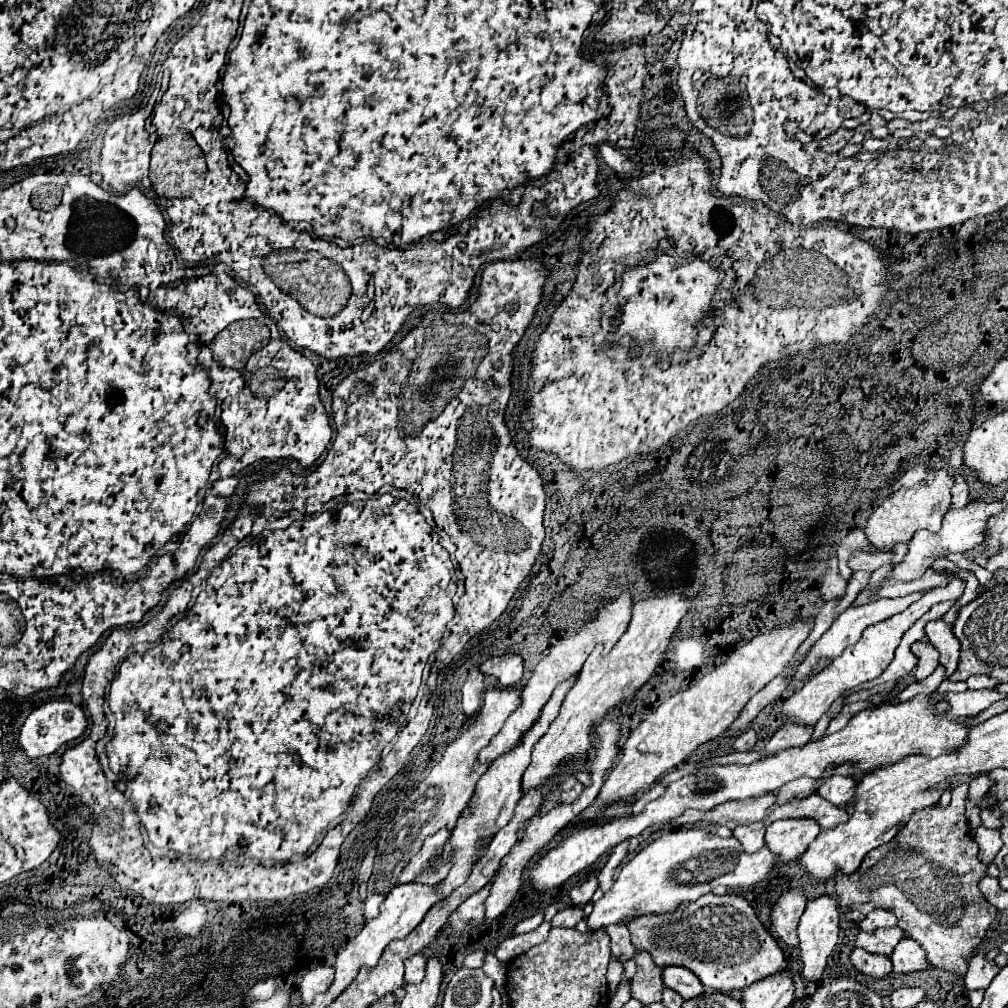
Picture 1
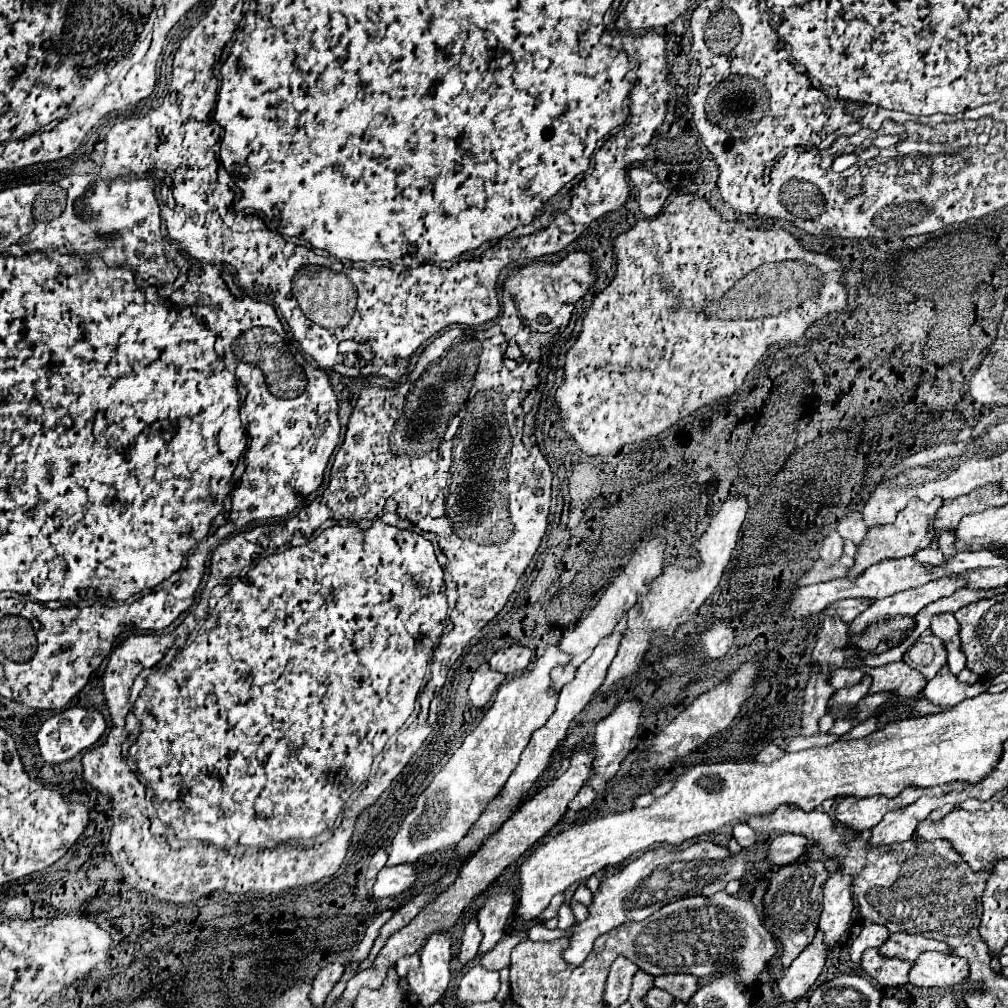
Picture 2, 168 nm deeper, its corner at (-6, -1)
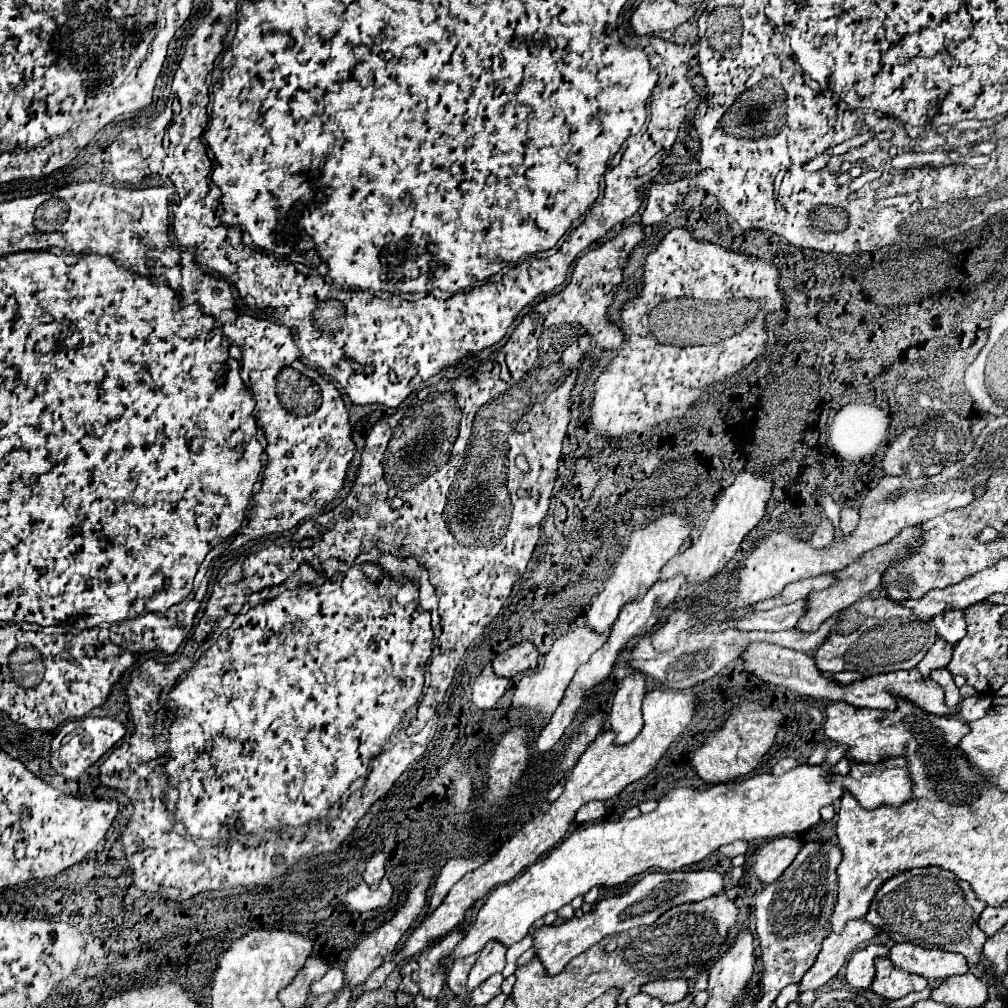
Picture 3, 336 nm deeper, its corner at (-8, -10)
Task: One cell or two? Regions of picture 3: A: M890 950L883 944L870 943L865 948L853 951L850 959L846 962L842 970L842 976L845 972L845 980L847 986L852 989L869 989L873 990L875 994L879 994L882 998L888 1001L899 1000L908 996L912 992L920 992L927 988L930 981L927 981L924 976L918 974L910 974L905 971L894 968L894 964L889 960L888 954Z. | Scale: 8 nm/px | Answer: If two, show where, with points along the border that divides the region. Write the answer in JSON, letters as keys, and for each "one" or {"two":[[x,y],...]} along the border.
{"A":{"two":[[887,957],[879,956],[873,963],[875,971],[870,987]]}}

